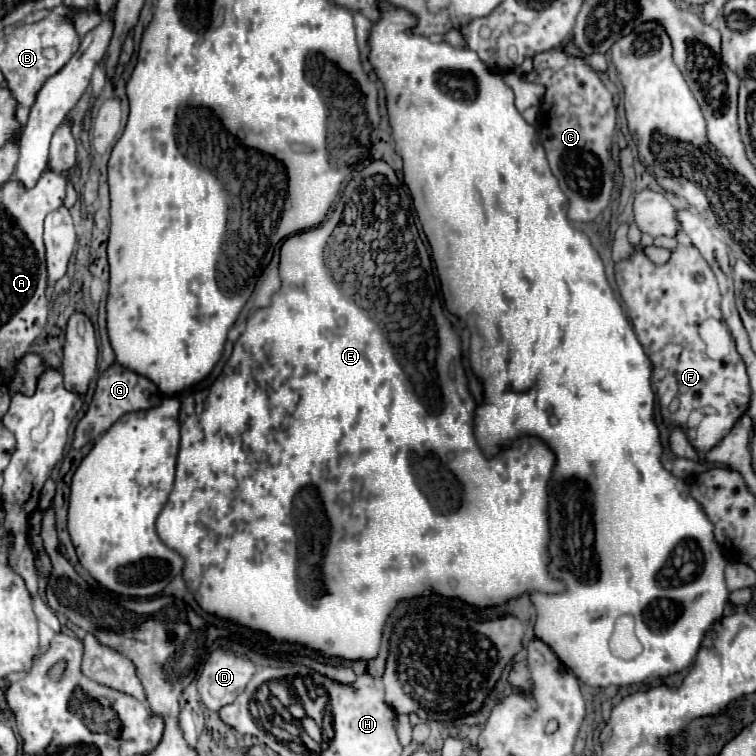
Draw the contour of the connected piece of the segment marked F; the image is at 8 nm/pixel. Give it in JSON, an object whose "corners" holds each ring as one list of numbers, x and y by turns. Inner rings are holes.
{"corners":[[678,244,676,250,672,250,670,260,662,266,656,266,640,250,642,248,638,246,638,252,634,252,628,260,616,264,616,282,620,288,620,296,626,304,626,310,632,318,634,332,636,332,646,356,652,362,652,384,656,388,664,424,686,428,686,418,692,410,710,406,718,414,726,414,726,418,730,420,730,428,732,428,734,422,748,410,750,384,748,384,744,360,736,352,734,344,730,344,730,342,734,342,734,338,728,330,728,324,722,318,720,290,718,290,712,268,708,266,708,262,702,258,702,254,692,244],[696,272,704,274,704,282,694,280],[674,400,678,402,678,410,670,410,670,404]]}

